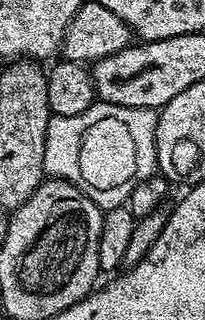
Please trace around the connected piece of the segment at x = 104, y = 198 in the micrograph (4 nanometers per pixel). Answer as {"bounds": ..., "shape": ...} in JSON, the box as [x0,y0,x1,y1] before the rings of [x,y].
{"bounds":[44,100,157,211],"shape":[[[96,100],[78,116],[53,116],[46,132],[44,172],[48,178],[60,178],[78,187],[86,197],[94,200],[101,211],[125,205],[132,190],[142,180],[157,173],[156,165],[156,116],[157,111],[130,108]]]}

